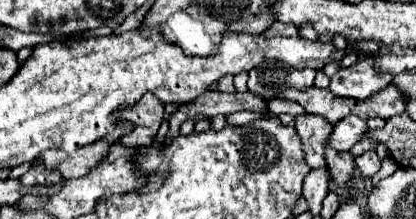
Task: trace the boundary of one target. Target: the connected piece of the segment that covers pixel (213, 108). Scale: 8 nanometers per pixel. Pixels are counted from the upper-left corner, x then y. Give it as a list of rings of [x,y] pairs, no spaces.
[[[206,92],[202,94],[196,102],[192,104],[184,104],[180,106],[172,116],[170,116],[170,130],[168,130],[168,138],[176,138],[180,134],[180,124],[186,118],[194,118],[196,114],[206,114],[206,116],[228,116],[232,112],[238,110],[250,110],[250,112],[258,112],[258,114],[268,114],[268,104],[264,102],[264,98],[250,94],[250,92],[234,92],[234,94],[224,94],[224,92]]]

